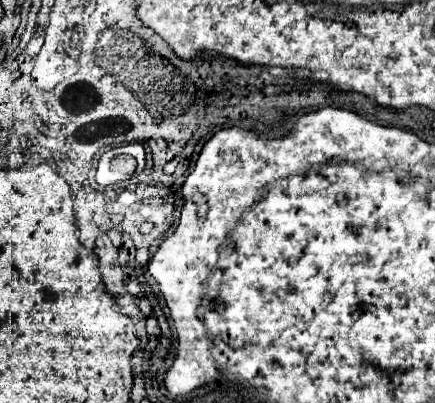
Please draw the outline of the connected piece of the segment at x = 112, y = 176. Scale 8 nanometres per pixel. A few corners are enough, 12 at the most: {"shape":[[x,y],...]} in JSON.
{"shape":[[124,144],[104,152],[96,182],[108,186],[144,168],[144,146]]}

